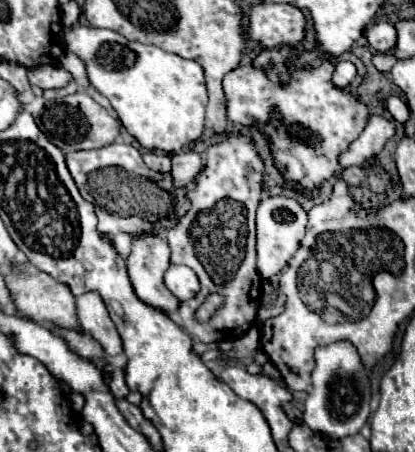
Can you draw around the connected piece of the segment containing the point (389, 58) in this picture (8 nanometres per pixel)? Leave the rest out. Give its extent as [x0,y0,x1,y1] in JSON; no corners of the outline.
[373,53,397,73]

